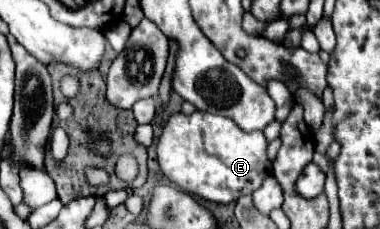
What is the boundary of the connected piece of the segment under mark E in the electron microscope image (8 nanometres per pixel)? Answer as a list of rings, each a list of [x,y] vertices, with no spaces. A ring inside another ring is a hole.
[[[209,112],[169,116],[157,142],[157,164],[161,174],[183,192],[217,204],[229,204],[243,194],[255,192],[265,176],[273,172],[263,132],[241,132],[229,118]]]

